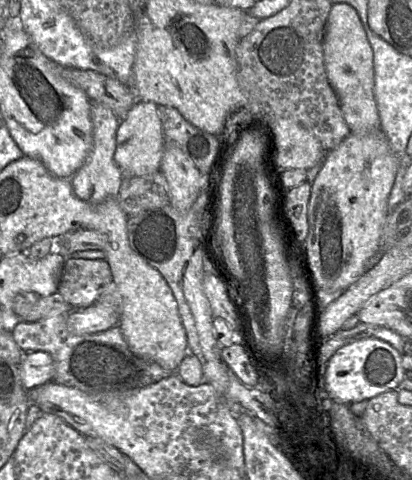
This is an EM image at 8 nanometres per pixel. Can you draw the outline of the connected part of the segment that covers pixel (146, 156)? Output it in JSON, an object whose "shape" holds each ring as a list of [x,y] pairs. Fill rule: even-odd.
{"shape":[[[136,100],[125,118],[119,123],[114,160],[123,178],[145,176],[160,171],[165,137],[158,107],[154,102]]]}

